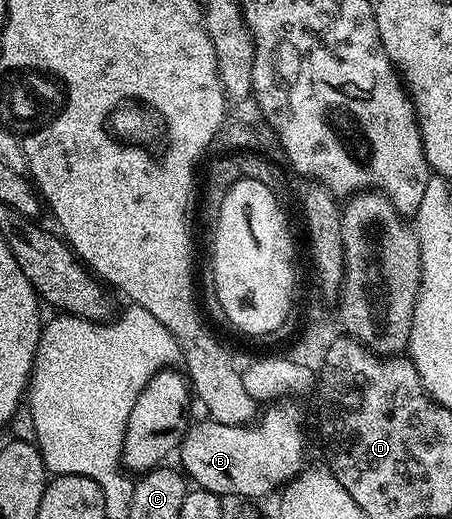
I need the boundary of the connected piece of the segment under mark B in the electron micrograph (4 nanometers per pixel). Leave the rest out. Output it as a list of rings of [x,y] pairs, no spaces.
[[[292,401],[273,402],[269,406],[272,408],[251,425],[193,422],[178,448],[179,466],[199,490],[221,497],[241,495],[244,499],[260,499],[275,487],[283,488],[300,474],[300,450],[304,447],[300,411],[288,402]]]

